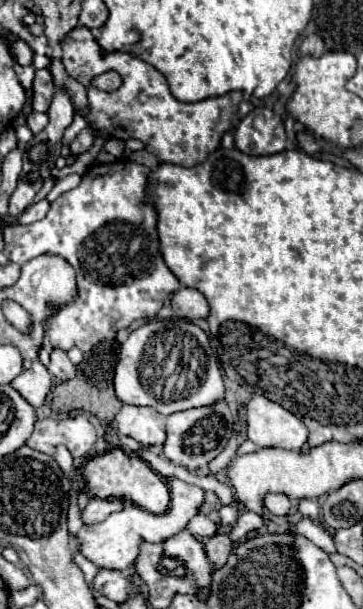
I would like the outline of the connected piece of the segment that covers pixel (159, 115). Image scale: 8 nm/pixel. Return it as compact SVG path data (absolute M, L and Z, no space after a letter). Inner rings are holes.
M75 27L73 31L69 31L69 35L65 35L65 39L61 41L61 49L63 49L61 61L65 65L67 75L73 79L83 79L89 101L89 111L85 115L75 113L73 123L65 129L63 145L69 145L83 129L93 129L95 135L101 133L105 137L115 137L121 141L133 137L143 143L151 143L151 153L159 161L193 167L201 163L209 153L213 153L221 145L223 133L231 131L239 121L237 107L243 99L241 93L233 91L197 103L181 103L171 95L163 73L159 73L153 65L129 53L123 51L103 53L91 29L87 27ZM105 71L117 71L123 77L123 85L117 91L105 93L91 87L89 81Z

